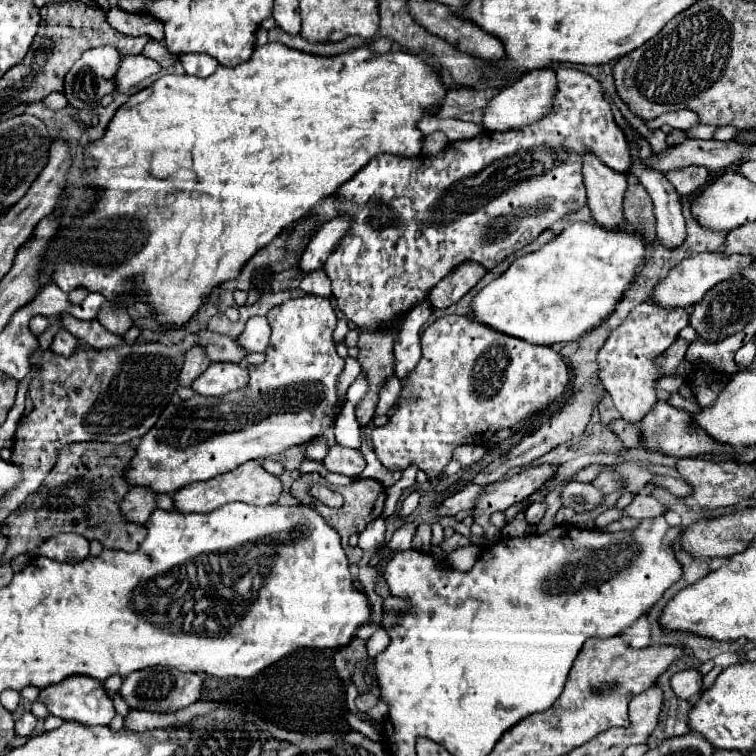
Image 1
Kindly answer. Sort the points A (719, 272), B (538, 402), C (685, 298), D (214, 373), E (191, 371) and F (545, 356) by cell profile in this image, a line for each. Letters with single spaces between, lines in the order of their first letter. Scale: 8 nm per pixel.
A C
B F
D
E

